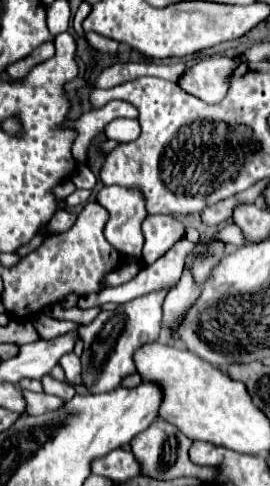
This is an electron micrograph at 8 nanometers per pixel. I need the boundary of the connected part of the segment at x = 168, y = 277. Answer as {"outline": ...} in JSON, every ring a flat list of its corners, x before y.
{"outline":[[180,239,164,257,160,257,152,265,144,265,132,281,128,281,120,287,114,287,114,289,102,289,98,293,82,295,80,301,78,301,78,307,80,309,90,309,90,307,100,307,104,303,122,305,122,303,128,303,136,297,148,295,152,291,172,287,182,275,186,257,196,247,198,247,198,243,190,243,188,239]]}

